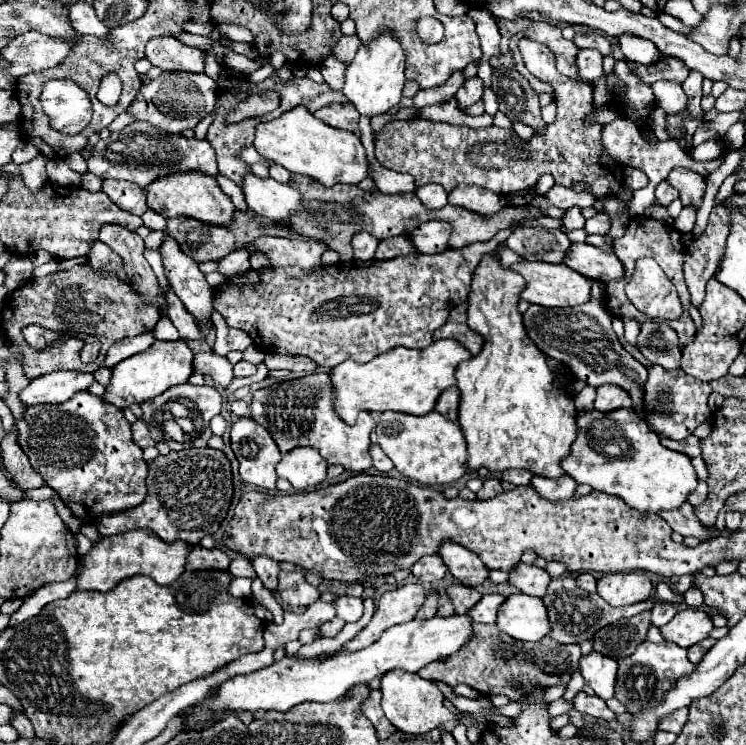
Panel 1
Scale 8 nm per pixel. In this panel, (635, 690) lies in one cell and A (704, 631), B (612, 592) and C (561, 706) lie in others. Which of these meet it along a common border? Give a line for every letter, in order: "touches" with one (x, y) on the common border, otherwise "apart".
A: touches (671, 640)
B: apart
C: apart

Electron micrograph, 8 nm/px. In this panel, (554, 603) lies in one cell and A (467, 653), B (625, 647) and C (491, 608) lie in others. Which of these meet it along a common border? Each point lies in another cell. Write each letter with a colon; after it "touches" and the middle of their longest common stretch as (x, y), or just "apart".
A: touches (561, 642)
B: touches (618, 620)
C: apart

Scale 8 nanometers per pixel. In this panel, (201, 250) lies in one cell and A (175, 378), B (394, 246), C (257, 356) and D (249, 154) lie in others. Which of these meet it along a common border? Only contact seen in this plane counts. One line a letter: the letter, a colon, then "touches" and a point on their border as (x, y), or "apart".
A: apart
B: apart
C: apart
D: apart

